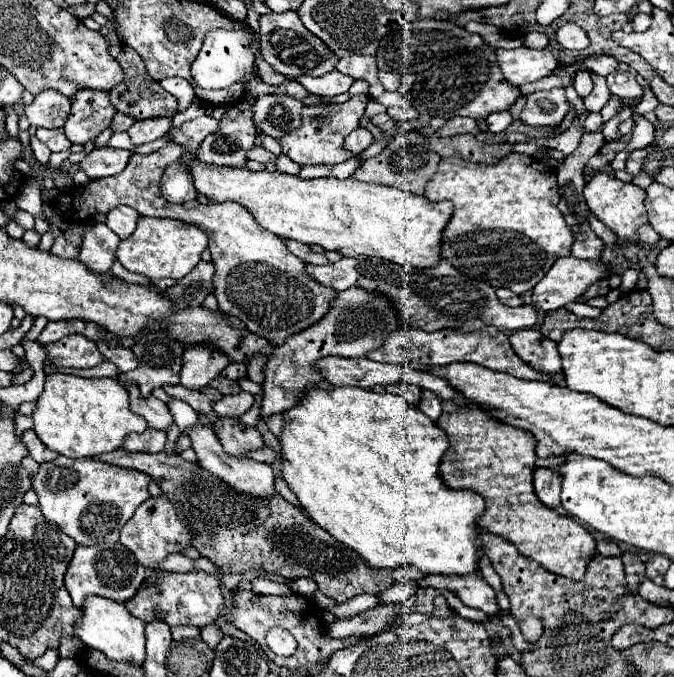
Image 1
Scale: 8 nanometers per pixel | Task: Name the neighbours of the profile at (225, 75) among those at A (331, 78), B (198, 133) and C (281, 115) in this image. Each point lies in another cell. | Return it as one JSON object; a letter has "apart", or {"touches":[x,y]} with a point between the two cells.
{"A":{"touches":[302,86]},"B":"apart","C":{"touches":[282,93]}}

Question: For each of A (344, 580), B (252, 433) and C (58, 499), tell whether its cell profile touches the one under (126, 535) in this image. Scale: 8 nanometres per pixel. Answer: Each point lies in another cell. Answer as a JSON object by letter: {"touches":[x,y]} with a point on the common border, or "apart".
{"A":{"touches":[179,517]},"B":"apart","C":{"touches":[131,517]}}

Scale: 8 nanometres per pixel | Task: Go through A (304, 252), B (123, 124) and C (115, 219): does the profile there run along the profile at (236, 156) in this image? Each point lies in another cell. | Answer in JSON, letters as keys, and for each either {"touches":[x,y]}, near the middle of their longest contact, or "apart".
{"A":"apart","B":"apart","C":"apart"}

